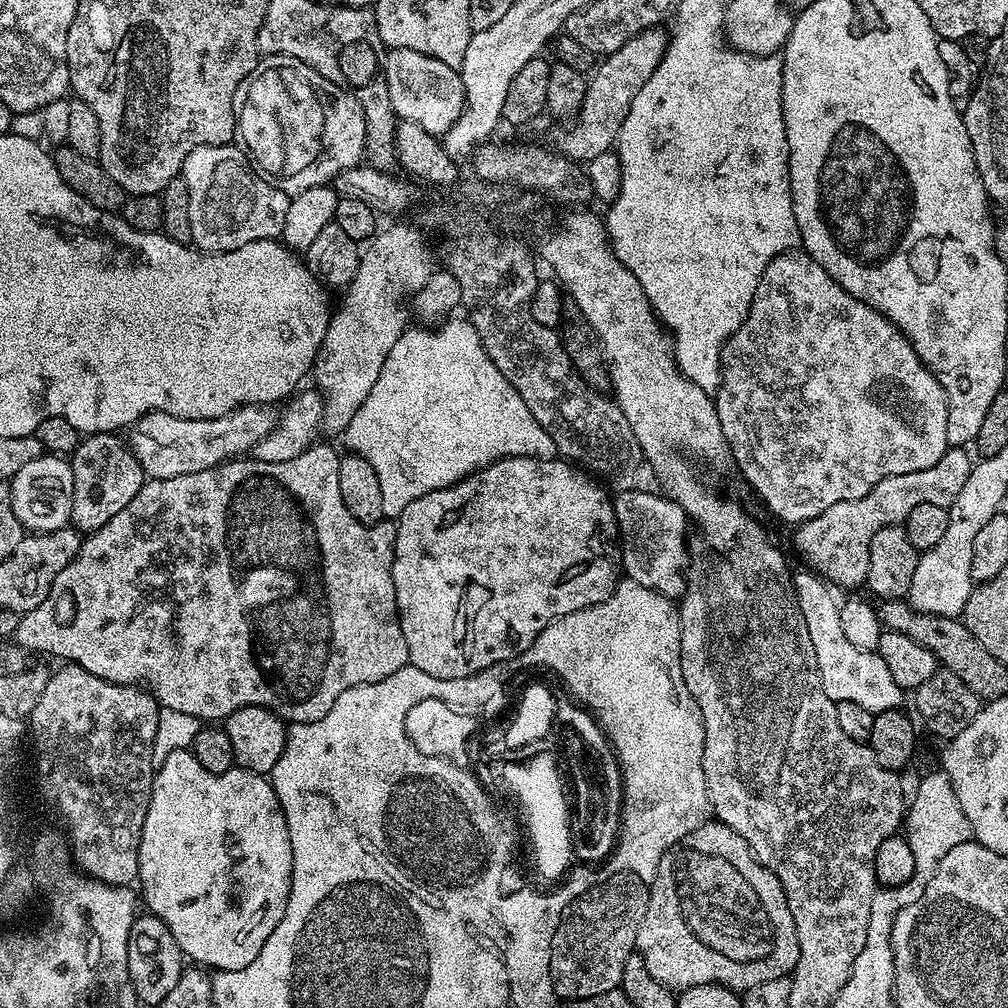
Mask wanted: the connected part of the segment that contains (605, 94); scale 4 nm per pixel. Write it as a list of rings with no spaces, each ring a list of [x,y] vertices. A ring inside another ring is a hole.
[[[653,26],[645,32],[640,32],[634,38],[630,38],[630,42],[626,42],[626,46],[614,50],[595,65],[588,80],[586,98],[582,98],[580,113],[574,117],[571,123],[567,126],[560,126],[556,132],[554,148],[557,152],[567,156],[572,161],[585,162],[584,160],[598,159],[603,152],[611,153],[613,151],[616,139],[622,130],[622,122],[626,122],[626,114],[630,114],[630,102],[634,102],[634,94],[638,94],[638,90],[642,90],[642,86],[646,86],[650,74],[654,74],[658,62],[662,62],[669,38],[669,33],[663,32],[662,29],[663,27]]]

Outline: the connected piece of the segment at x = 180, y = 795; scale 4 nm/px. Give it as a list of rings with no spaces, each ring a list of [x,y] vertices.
[[[187,748],[174,750],[162,764],[155,769],[152,777],[152,793],[150,806],[146,810],[146,822],[142,826],[142,838],[138,846],[139,895],[151,915],[156,916],[174,934],[174,942],[178,942],[180,951],[189,961],[208,970],[229,972],[242,970],[262,954],[262,946],[266,946],[266,938],[274,934],[274,926],[282,922],[286,914],[286,902],[292,885],[292,851],[290,850],[290,834],[286,830],[286,818],[282,806],[278,802],[278,794],[274,794],[272,781],[267,775],[251,772],[239,766],[233,766],[222,774],[210,774],[194,758]]]

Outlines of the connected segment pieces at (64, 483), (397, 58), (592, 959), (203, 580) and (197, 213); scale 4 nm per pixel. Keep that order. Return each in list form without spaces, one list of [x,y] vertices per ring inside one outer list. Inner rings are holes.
[[[45,454],[34,462],[22,466],[10,481],[14,514],[29,533],[53,532],[65,527],[72,518],[72,499],[74,498],[74,478],[72,466],[67,459]]]
[[[405,48],[391,49],[382,61],[386,90],[390,94],[390,106],[400,120],[416,122],[424,130],[435,136],[443,136],[456,122],[464,110],[464,83],[459,71],[446,62],[438,62],[438,58],[430,58],[426,54],[418,54],[418,50]]]
[[[625,870],[601,879],[591,888],[585,888],[581,896],[568,905],[550,946],[552,990],[561,1001],[594,998],[594,994],[606,994],[610,990],[620,988],[622,970],[626,970],[626,958],[636,952],[638,930],[642,926],[642,918],[646,918],[648,890],[649,885],[645,877]]]
[[[314,442],[306,451],[298,454],[298,458],[290,458],[290,462],[262,462],[255,458],[237,458],[221,464],[218,468],[198,470],[194,474],[178,474],[178,478],[145,479],[142,490],[138,490],[138,494],[134,494],[133,500],[123,510],[118,510],[118,514],[114,514],[114,518],[110,518],[110,522],[106,522],[106,526],[102,526],[96,532],[83,537],[78,554],[70,562],[70,566],[66,566],[66,570],[62,570],[62,574],[58,574],[58,578],[54,578],[52,592],[42,602],[42,606],[34,606],[32,613],[23,617],[23,647],[28,650],[37,648],[40,652],[49,652],[52,656],[61,656],[61,661],[82,666],[86,670],[90,670],[95,676],[108,680],[112,684],[143,686],[151,692],[161,708],[169,708],[170,710],[181,711],[182,714],[196,716],[201,722],[223,721],[224,717],[234,714],[234,710],[246,706],[262,706],[289,725],[309,724],[310,722],[318,722],[318,718],[326,718],[326,714],[330,714],[330,706],[334,706],[334,702],[338,702],[338,694],[342,694],[342,690],[350,690],[354,686],[362,686],[363,684],[382,682],[382,678],[390,678],[390,674],[398,674],[398,670],[402,670],[409,664],[408,647],[406,646],[406,638],[402,634],[400,615],[396,609],[394,582],[392,581],[392,563],[394,562],[394,550],[396,549],[396,525],[391,519],[385,518],[379,520],[377,524],[369,526],[358,522],[358,518],[354,518],[354,514],[350,514],[350,510],[346,510],[346,502],[342,502],[342,489],[338,486],[340,458],[341,453],[339,451],[335,452],[330,445]]]
[[[235,143],[190,150],[182,173],[190,193],[192,244],[202,252],[229,252],[246,242],[275,240],[285,225],[289,193],[270,186],[256,173],[243,147]]]

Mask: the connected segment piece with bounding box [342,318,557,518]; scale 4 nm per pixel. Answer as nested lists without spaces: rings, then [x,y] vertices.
[[[467,318],[452,319],[445,319],[439,326],[420,326],[424,328],[408,326],[404,329],[398,342],[394,342],[394,346],[390,349],[390,354],[386,354],[386,362],[382,362],[382,370],[378,373],[378,382],[374,382],[370,394],[366,394],[366,402],[362,402],[362,406],[358,406],[358,414],[354,414],[354,418],[350,418],[350,426],[345,428],[342,433],[342,439],[348,443],[347,451],[366,458],[366,462],[370,462],[370,466],[374,466],[374,474],[378,474],[378,486],[382,486],[384,515],[388,518],[398,518],[406,510],[406,506],[410,506],[410,502],[414,502],[414,498],[422,498],[422,494],[449,488],[452,484],[457,484],[459,480],[465,480],[471,472],[477,472],[479,468],[493,464],[496,460],[505,460],[511,456],[538,456],[541,460],[551,460],[557,455],[554,438],[550,438],[546,434],[546,430],[542,426],[538,426],[534,414],[530,414],[530,410],[526,406],[526,402],[522,402],[518,390],[514,390],[514,386],[510,386],[510,382],[506,382],[506,378],[494,366],[494,362],[490,362],[490,358],[478,338],[478,330],[474,330],[474,326]]]

